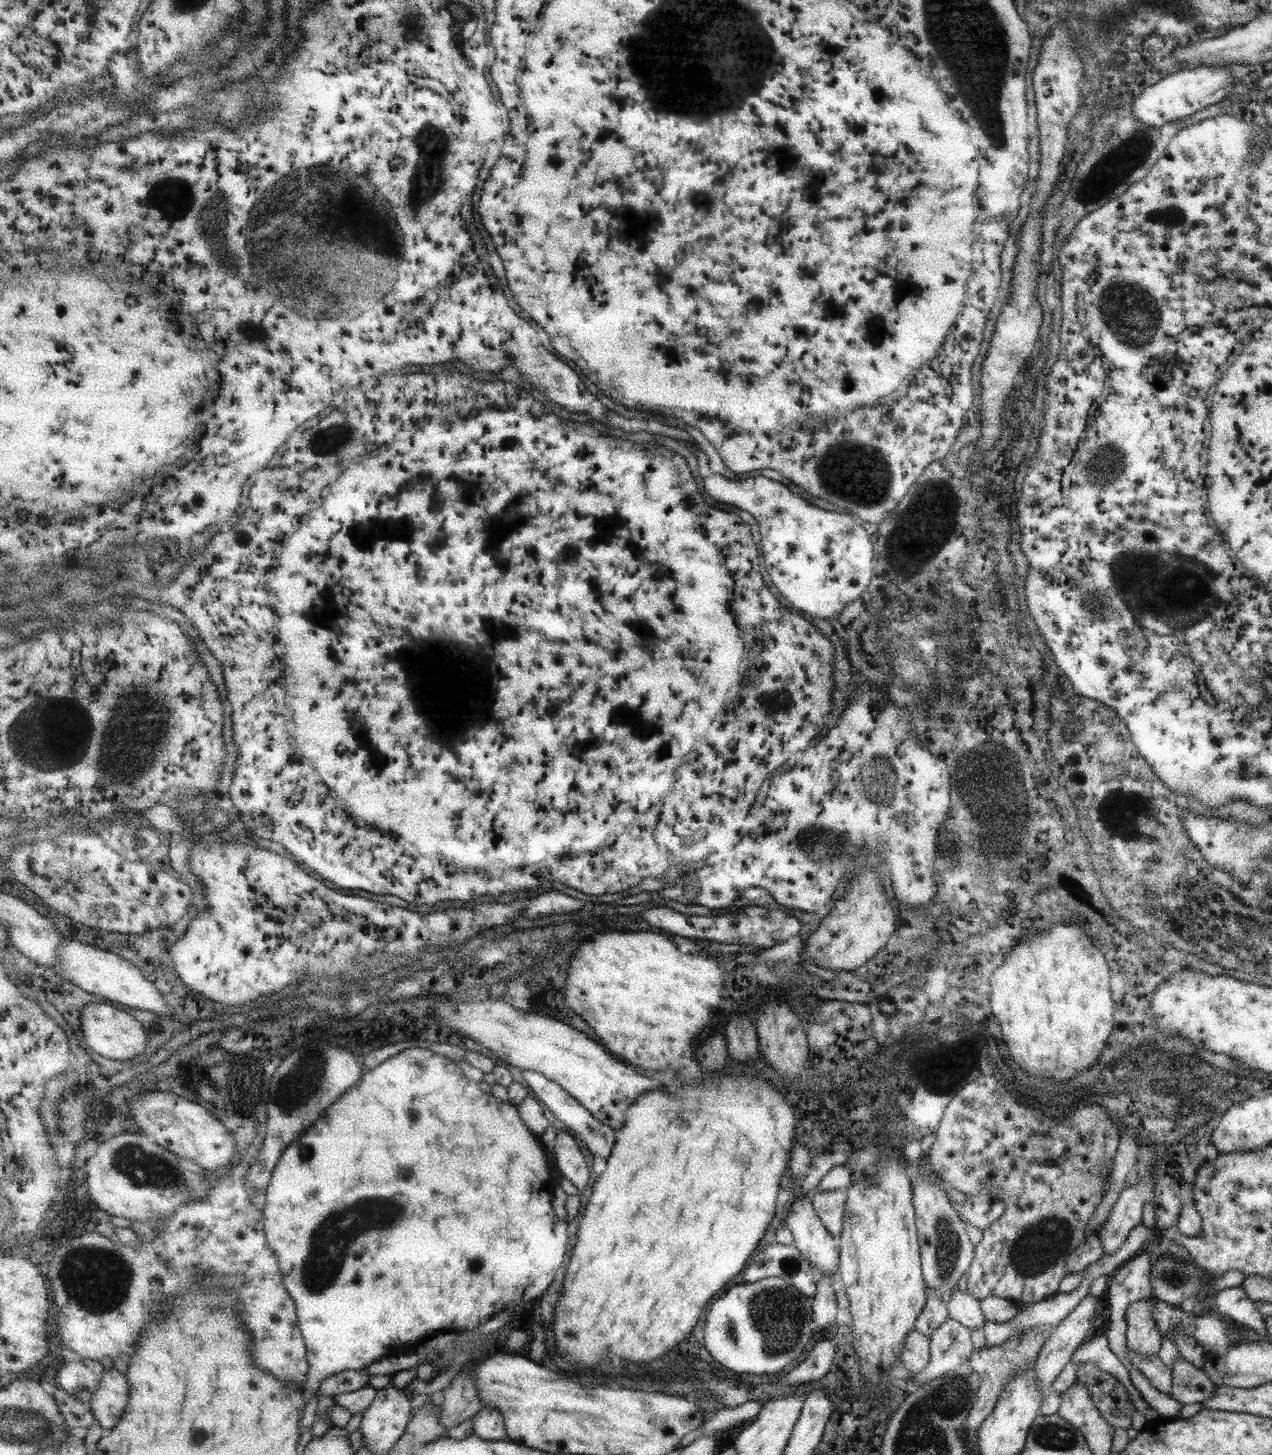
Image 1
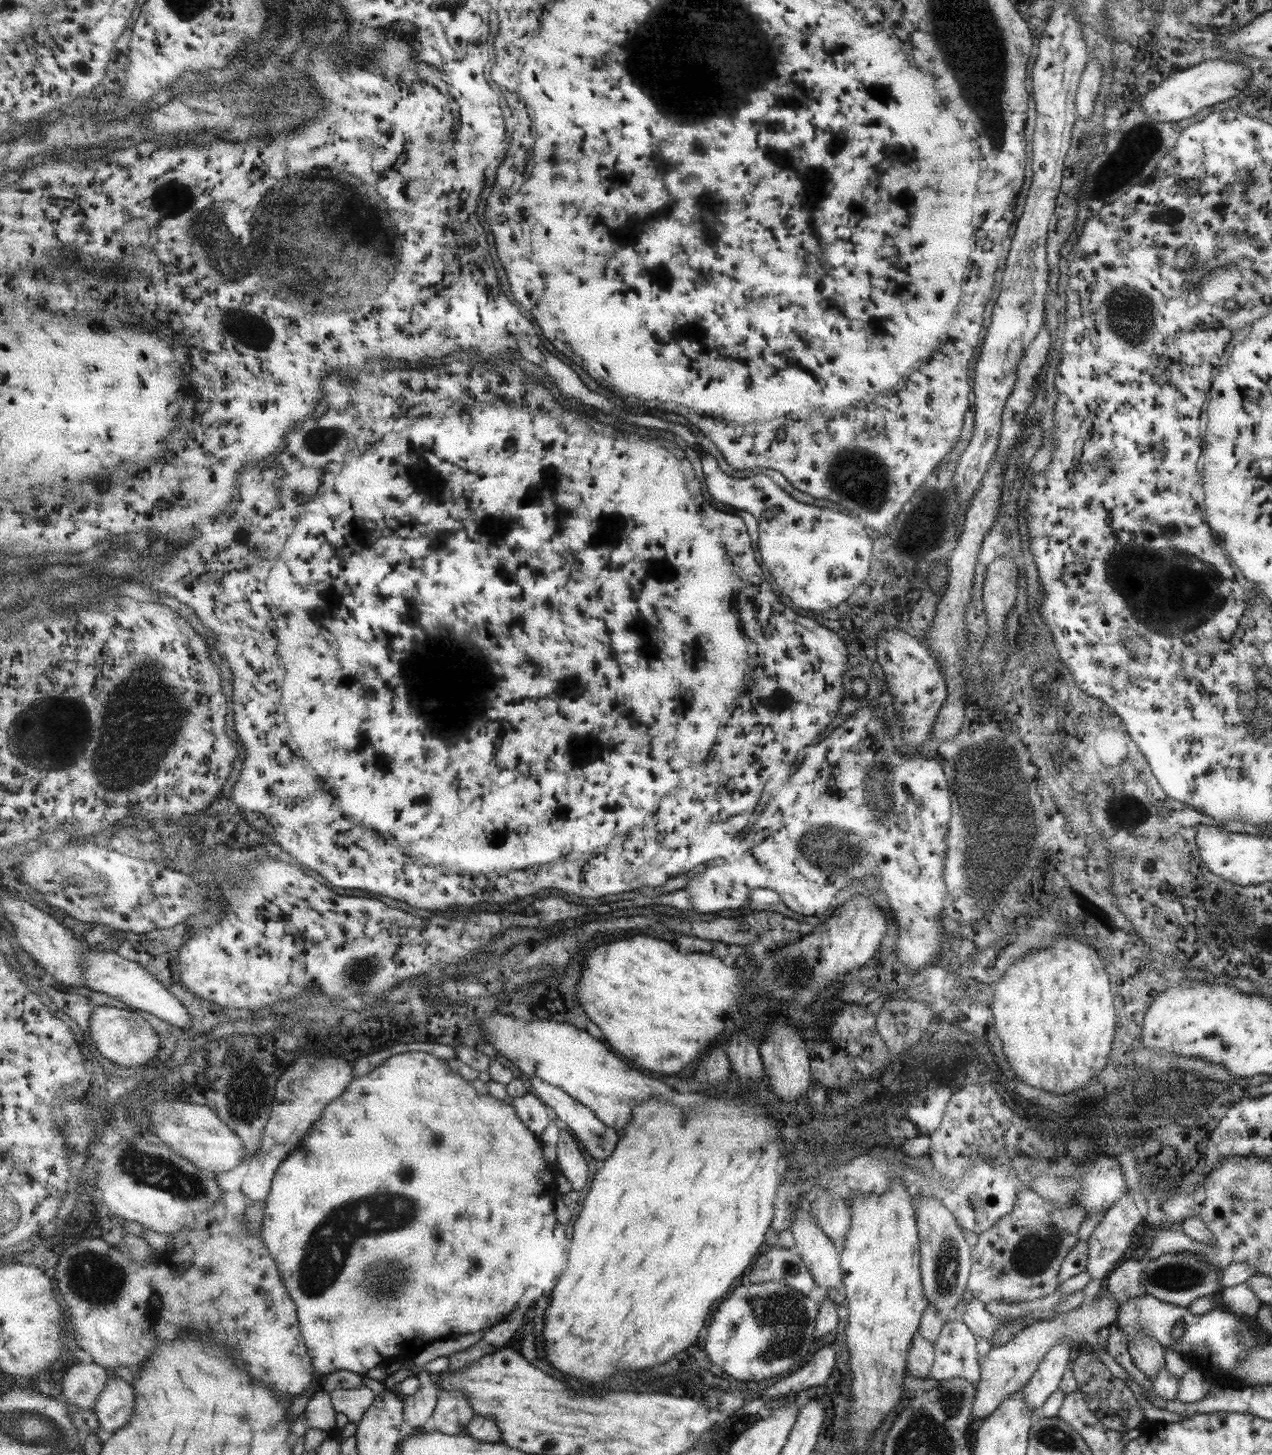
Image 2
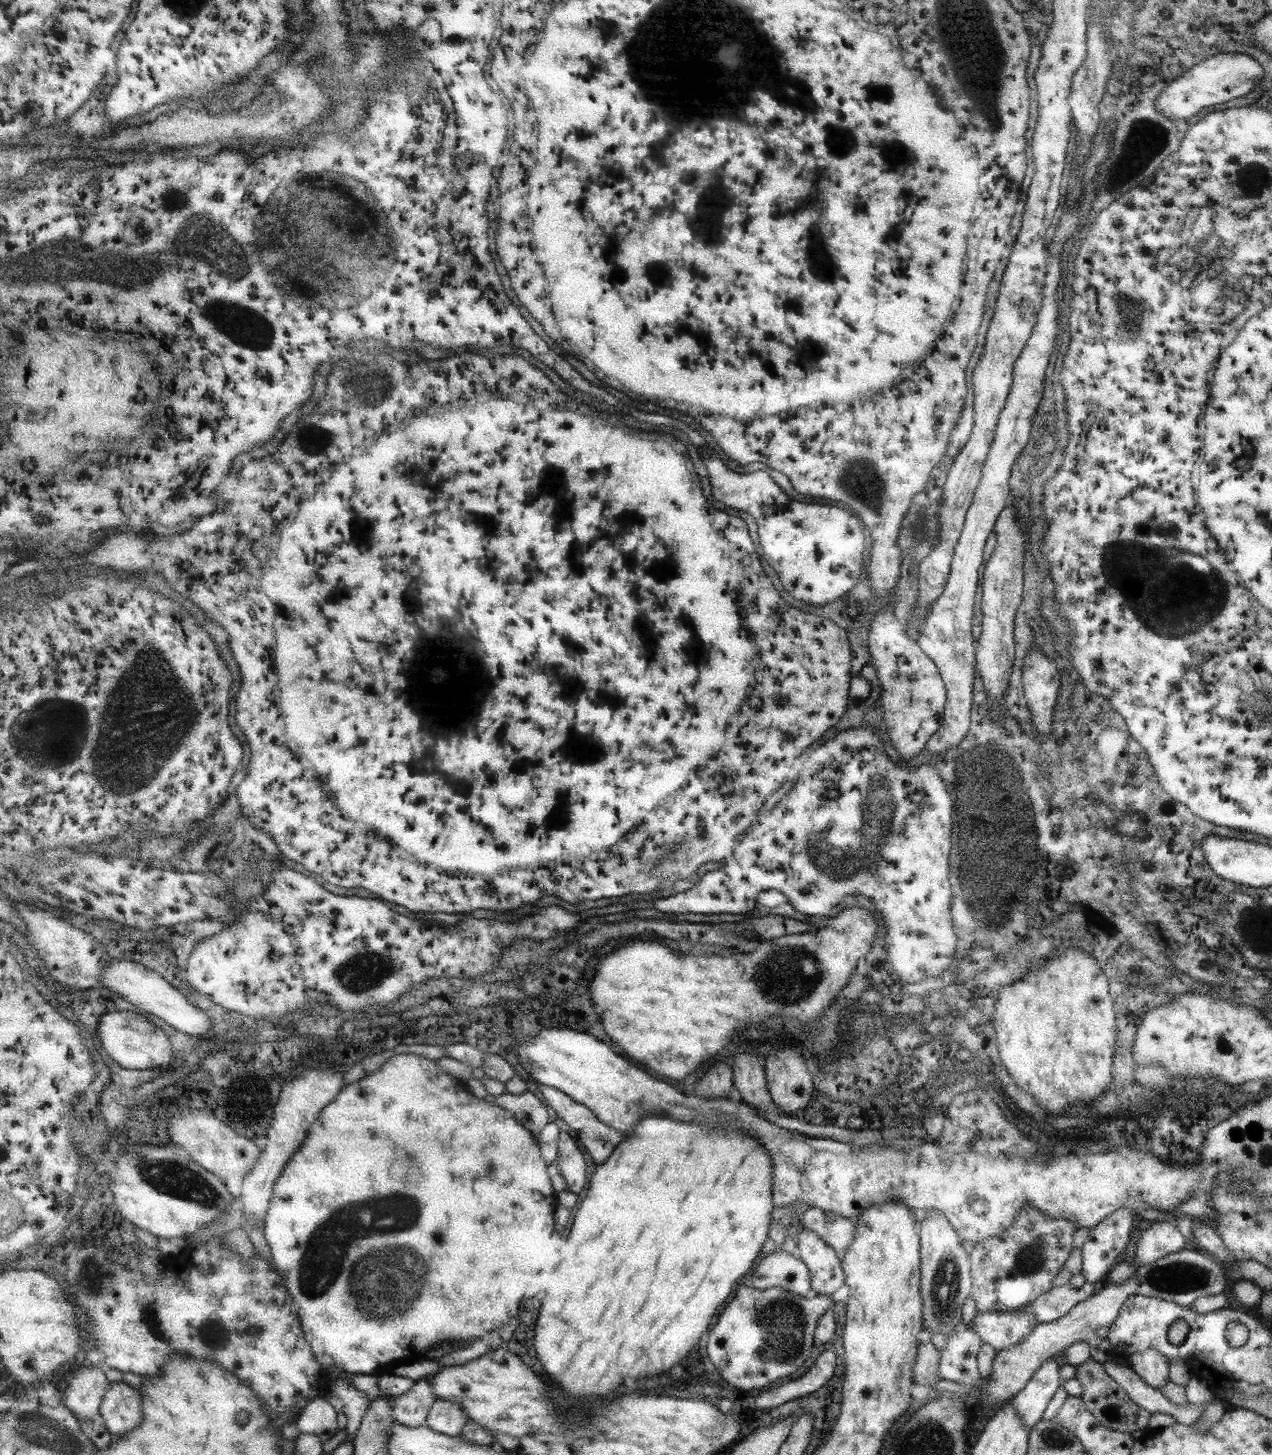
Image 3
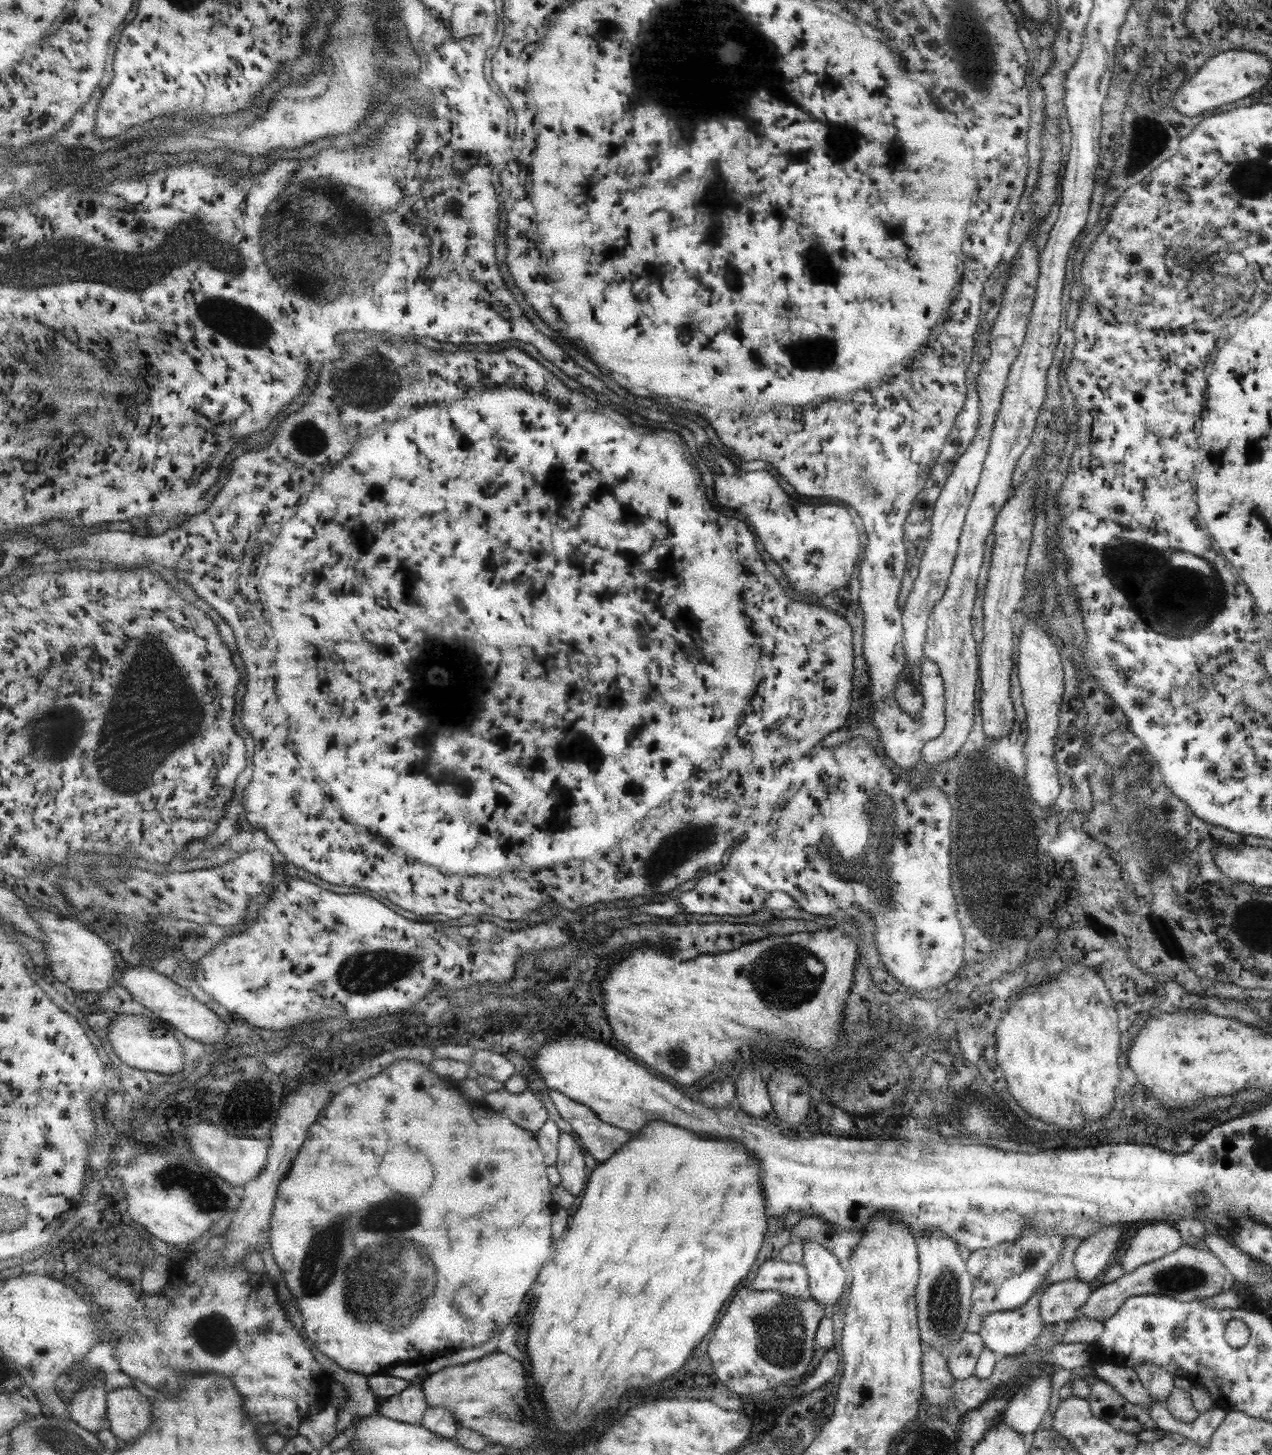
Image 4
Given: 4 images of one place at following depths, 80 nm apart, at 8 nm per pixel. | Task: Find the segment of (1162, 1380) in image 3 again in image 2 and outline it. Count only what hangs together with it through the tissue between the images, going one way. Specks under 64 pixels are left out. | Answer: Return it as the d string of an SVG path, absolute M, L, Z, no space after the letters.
M1137 1336L1133 1342L1127 1343L1128 1353L1131 1357L1131 1362L1147 1380L1152 1381L1153 1376L1165 1368L1163 1358L1163 1348L1153 1340L1151 1336Z

